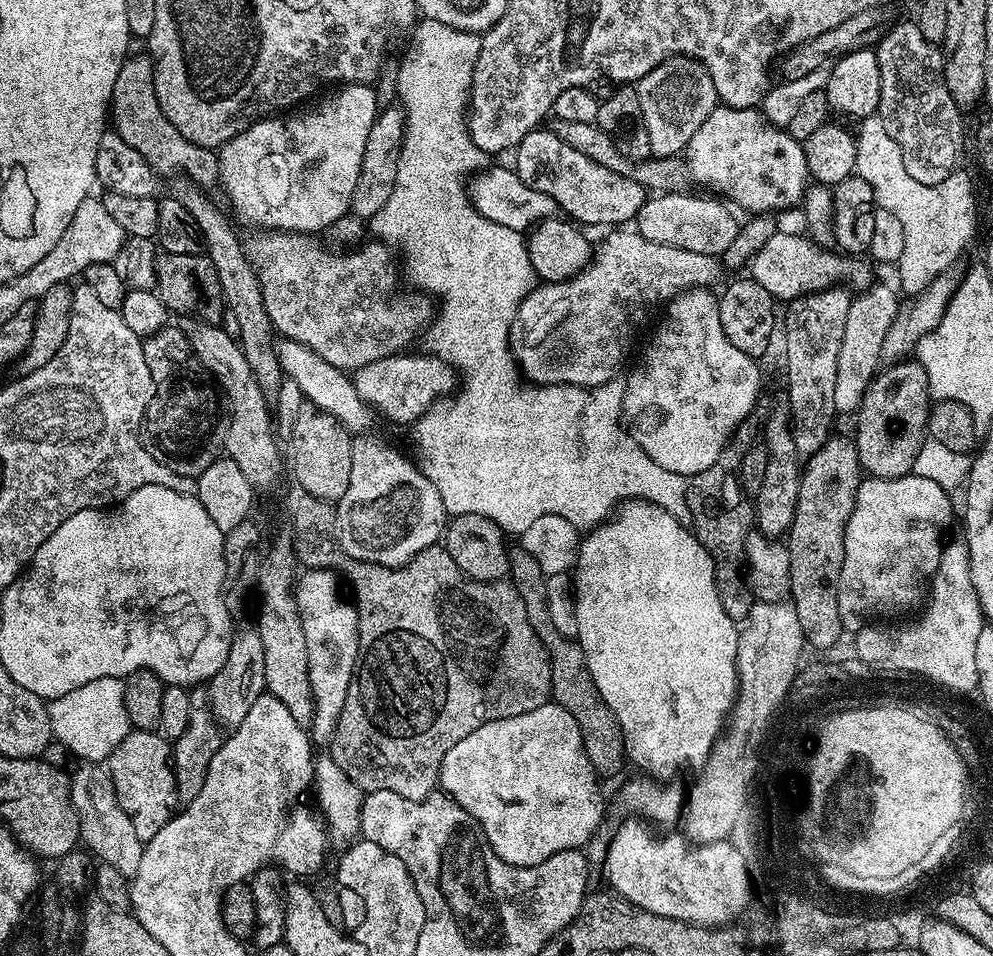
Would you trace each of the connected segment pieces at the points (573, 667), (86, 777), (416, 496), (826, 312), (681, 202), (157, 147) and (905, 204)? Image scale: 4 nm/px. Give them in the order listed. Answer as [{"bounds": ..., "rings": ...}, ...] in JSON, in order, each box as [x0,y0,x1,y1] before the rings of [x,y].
[{"bounds":[508,546,624,748],"rings":[[[519,546],[513,547],[508,554],[508,570],[511,583],[515,584],[518,594],[526,606],[526,614],[530,618],[530,626],[538,634],[542,646],[548,651],[550,658],[550,678],[552,679],[551,699],[558,706],[570,710],[574,714],[574,722],[578,722],[578,730],[582,734],[582,742],[588,744],[612,744],[612,748],[624,748],[624,735],[616,720],[604,720],[604,712],[611,712],[610,706],[598,694],[598,686],[594,686],[590,670],[586,666],[586,658],[579,643],[564,636],[554,626],[550,618],[550,606],[546,604],[546,577],[544,571]]]},{"bounds":[70,762,145,878],"rings":[[[80,762],[70,772],[70,798],[74,802],[74,810],[80,819],[80,839],[83,847],[97,861],[104,863],[105,869],[118,870],[121,878],[131,878],[138,874],[138,866],[142,863],[145,841],[134,834],[134,825],[122,810],[118,802],[118,794],[114,790],[112,776],[107,767],[96,762]]]},{"bounds":[335,434,446,568],"rings":[[[360,434],[353,439],[350,454],[350,486],[346,494],[335,501],[336,542],[346,556],[387,568],[400,568],[414,554],[433,547],[443,537],[446,513],[442,497],[434,490],[434,482],[415,463],[395,452],[388,444],[375,440],[375,435]]]},{"bounds":[782,286,852,458],"rings":[[[833,286],[824,288],[821,292],[808,292],[805,296],[797,296],[795,300],[787,305],[788,313],[786,313],[785,316],[783,313],[782,316],[784,356],[788,359],[788,393],[786,393],[786,399],[788,402],[788,411],[792,414],[792,433],[794,434],[794,442],[796,443],[796,452],[801,458],[813,456],[813,454],[828,441],[828,437],[833,431],[832,416],[835,417],[837,415],[836,407],[834,406],[834,377],[838,374],[838,350],[842,350],[842,330],[846,326],[846,318],[848,317],[848,311],[851,305],[852,296],[850,295],[849,289],[844,286]]]},{"bounds":[635,191,741,257],"rings":[[[687,191],[649,195],[636,215],[635,231],[640,232],[642,238],[650,238],[650,242],[662,242],[662,246],[678,246],[678,250],[694,250],[694,254],[723,257],[730,242],[738,238],[741,221],[732,217],[733,209],[723,199],[708,194],[688,195]]]},{"bounds":[110,55,220,190],"rings":[[[129,55],[122,70],[118,70],[118,78],[114,82],[112,91],[110,124],[120,135],[122,142],[134,146],[134,150],[138,150],[142,158],[146,158],[146,162],[157,177],[184,177],[204,190],[208,190],[212,183],[215,185],[219,181],[220,162],[217,153],[211,148],[203,148],[187,140],[168,121],[166,114],[162,114],[162,106],[158,106],[158,98],[154,90],[151,56]]]},{"bounds":[855,114,976,294],"rings":[[[879,114],[863,117],[859,124],[855,175],[870,182],[877,208],[890,210],[890,214],[901,220],[906,246],[902,246],[902,258],[898,261],[898,288],[901,293],[918,294],[933,278],[949,271],[948,267],[963,254],[976,232],[976,196],[972,180],[963,170],[957,170],[934,186],[917,182],[910,178],[900,157],[898,142],[886,134]]]}]

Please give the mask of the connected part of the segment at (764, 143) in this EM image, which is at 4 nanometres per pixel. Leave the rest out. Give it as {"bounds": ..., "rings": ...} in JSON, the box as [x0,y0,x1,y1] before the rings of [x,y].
{"bounds":[682,107,810,212],"rings":[[[716,107],[684,147],[682,159],[688,165],[688,175],[693,185],[701,184],[704,187],[701,189],[731,202],[737,209],[745,208],[748,212],[780,212],[795,204],[797,207],[803,201],[804,192],[810,183],[803,143],[795,140],[787,130],[771,124],[759,107]]]}

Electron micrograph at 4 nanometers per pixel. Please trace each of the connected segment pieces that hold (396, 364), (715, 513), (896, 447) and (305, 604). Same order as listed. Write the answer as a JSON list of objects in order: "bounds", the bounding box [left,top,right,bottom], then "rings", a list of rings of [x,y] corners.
[{"bounds":[351,354,458,426],"rings":[[[397,354],[382,358],[378,362],[370,362],[351,377],[358,398],[369,404],[373,413],[380,415],[381,412],[386,419],[405,426],[415,422],[433,404],[443,401],[458,384],[457,373],[447,360],[439,360],[431,354],[408,355]]]},{"bounds":[686,419,758,622],"rings":[[[755,419],[744,420],[733,432],[731,440],[718,454],[718,462],[710,470],[687,477],[686,506],[691,531],[695,532],[700,544],[710,554],[716,566],[716,586],[722,602],[722,610],[737,622],[748,619],[754,603],[751,588],[742,573],[745,571],[744,551],[746,538],[754,530],[754,504],[740,486],[740,463],[758,436]]]},{"bounds":[854,358,927,478],"rings":[[[905,358],[897,363],[887,365],[883,370],[877,371],[872,384],[860,403],[859,412],[855,413],[856,433],[854,439],[860,467],[869,477],[902,478],[913,471],[916,459],[920,456],[920,447],[925,447],[927,428],[925,425],[926,414],[924,411],[926,370],[919,365],[915,358]]]},{"bounds":[294,566,360,745],"rings":[[[312,566],[309,572],[299,573],[294,584],[298,614],[302,614],[302,631],[306,633],[306,658],[310,670],[310,690],[314,698],[314,715],[310,725],[313,745],[331,745],[338,714],[346,704],[346,690],[350,690],[356,661],[360,659],[359,612],[351,599],[340,597],[337,573],[331,568]]]}]

